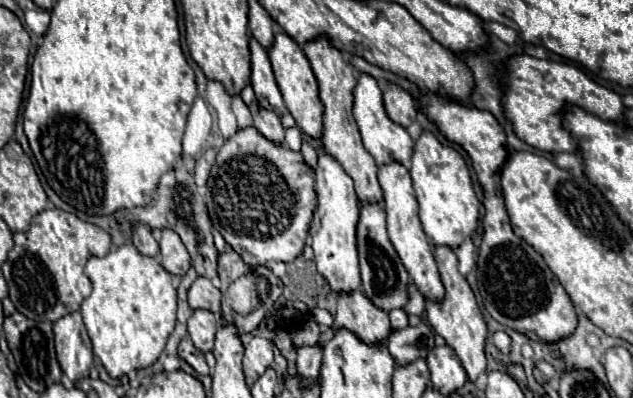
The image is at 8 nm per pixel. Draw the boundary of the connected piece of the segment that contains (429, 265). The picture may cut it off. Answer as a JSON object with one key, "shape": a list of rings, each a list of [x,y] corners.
{"shape":[[[399,161],[379,165],[377,179],[379,179],[379,185],[383,189],[385,213],[387,213],[387,231],[389,231],[389,237],[391,237],[395,251],[399,253],[407,273],[411,275],[413,283],[423,293],[423,297],[425,299],[441,299],[443,297],[443,285],[439,279],[439,271],[437,271],[435,259],[433,259],[429,239],[427,239],[427,235],[421,227],[421,221],[419,221],[419,215],[417,215],[417,199],[415,199],[415,191],[413,191],[407,167]]]}

